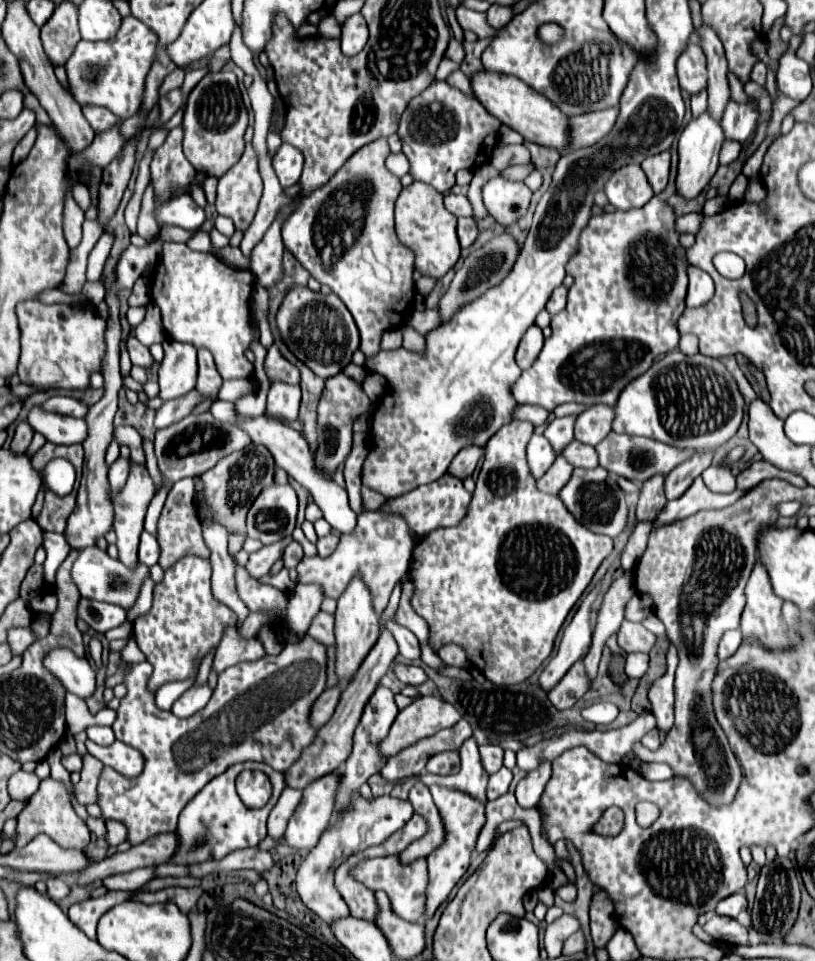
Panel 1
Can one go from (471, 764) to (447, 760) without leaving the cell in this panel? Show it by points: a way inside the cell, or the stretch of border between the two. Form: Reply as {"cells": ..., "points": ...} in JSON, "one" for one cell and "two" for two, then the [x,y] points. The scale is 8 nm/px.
{"cells":"two","points":[[426,771],[441,776],[452,776],[458,774],[461,769],[461,757],[459,754],[459,750]]}

